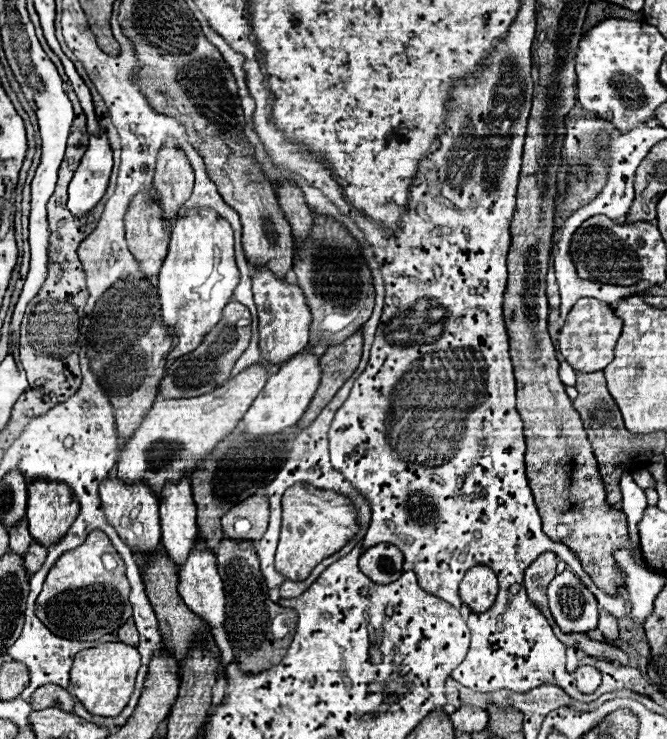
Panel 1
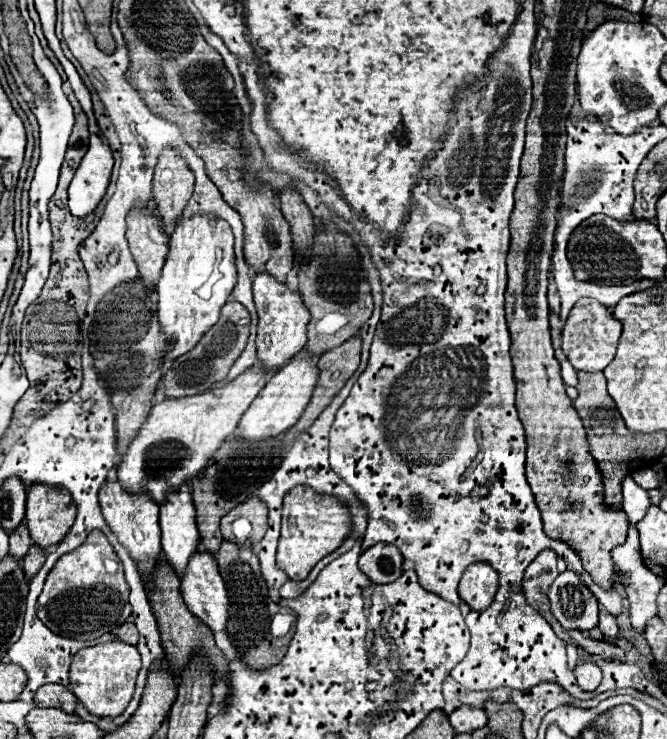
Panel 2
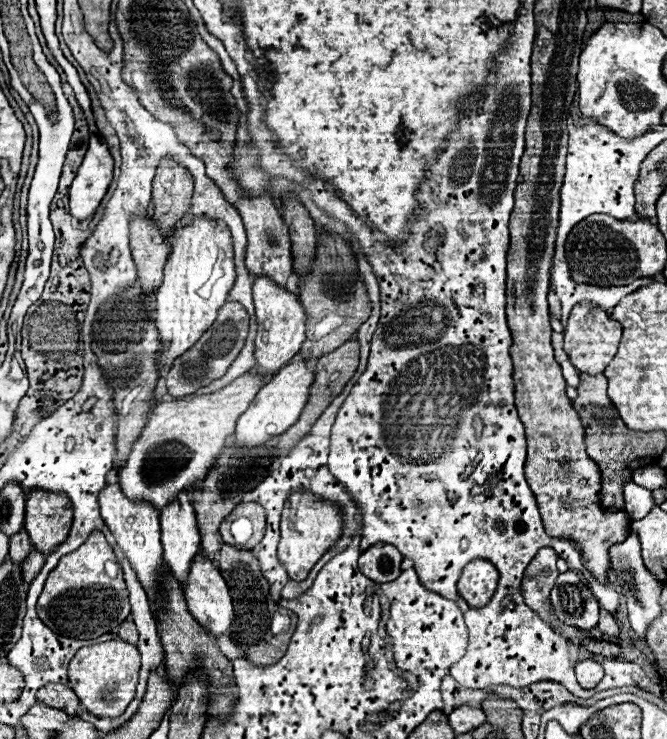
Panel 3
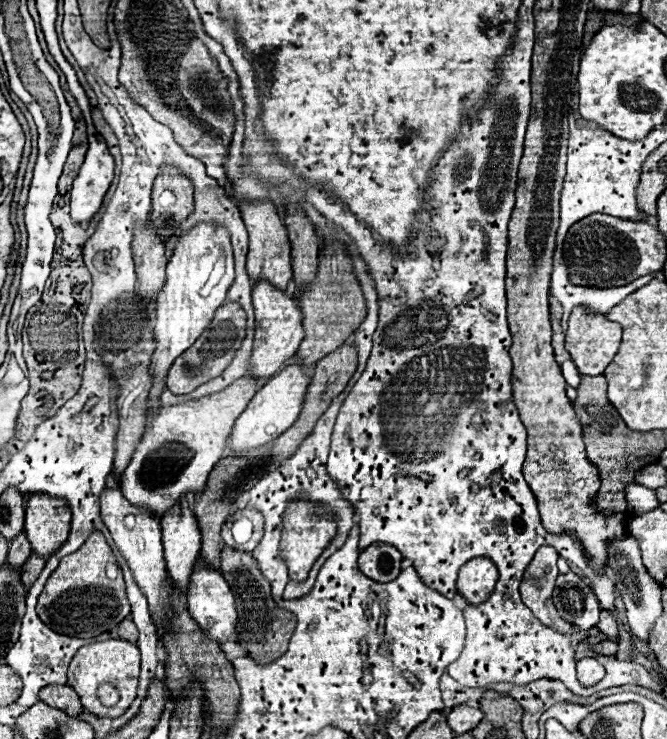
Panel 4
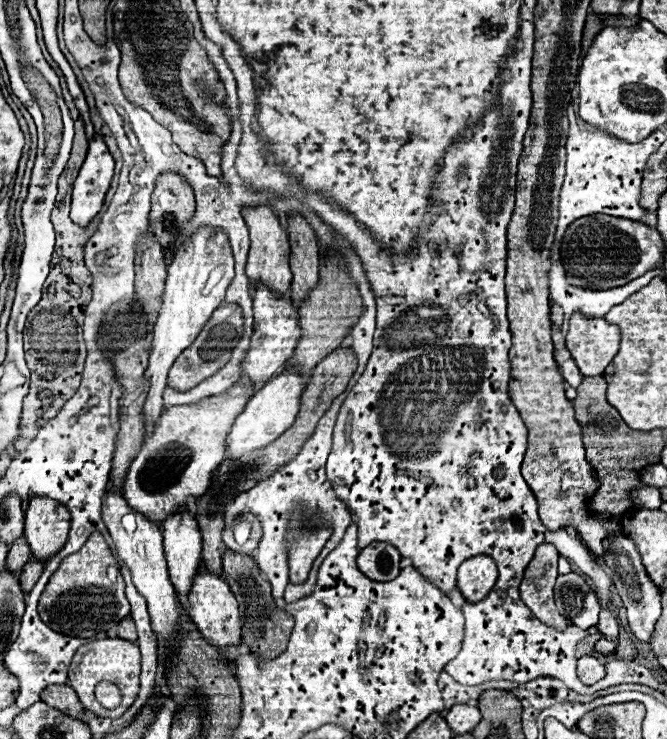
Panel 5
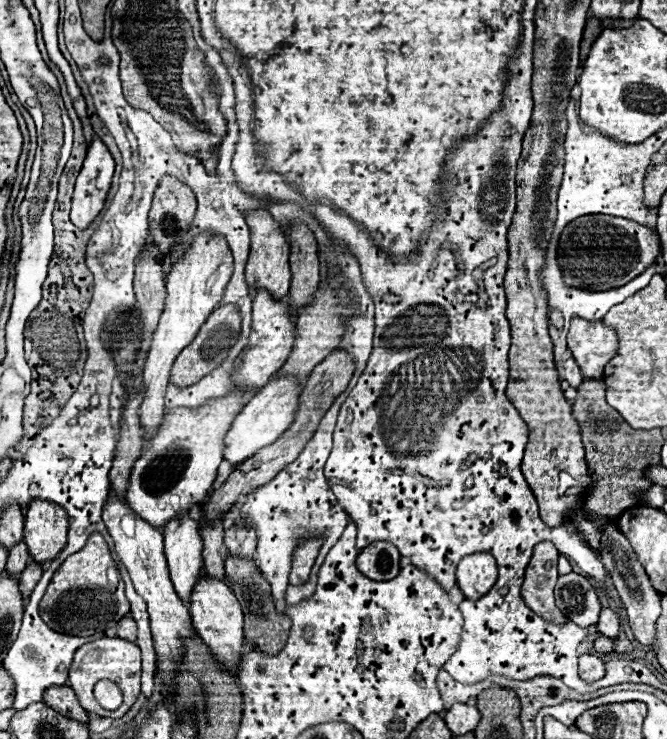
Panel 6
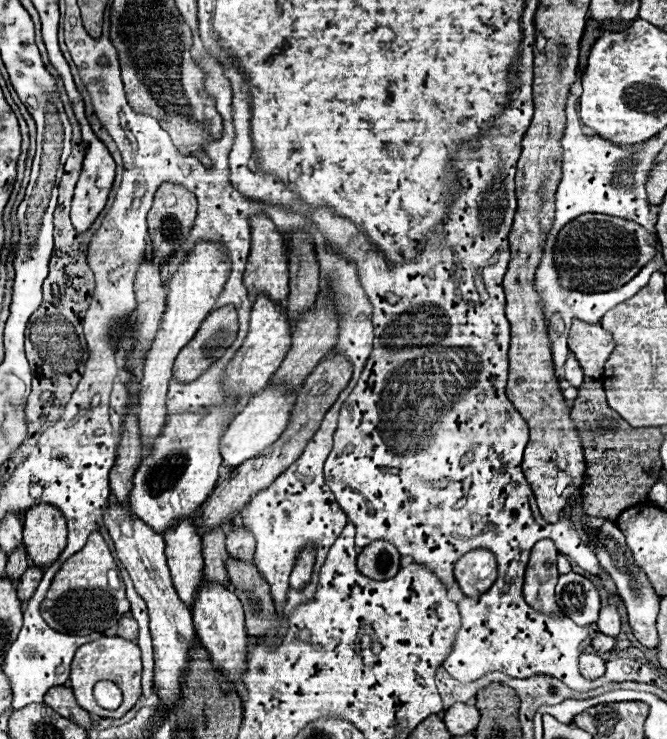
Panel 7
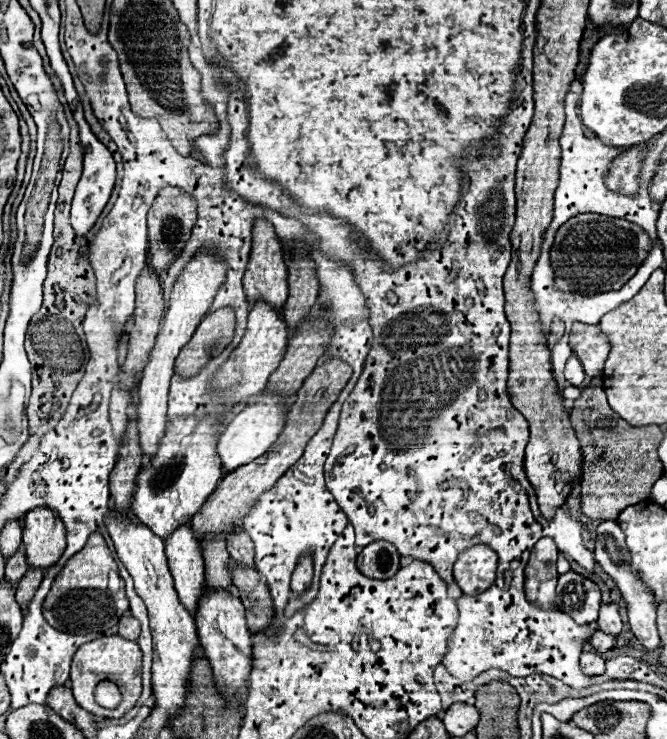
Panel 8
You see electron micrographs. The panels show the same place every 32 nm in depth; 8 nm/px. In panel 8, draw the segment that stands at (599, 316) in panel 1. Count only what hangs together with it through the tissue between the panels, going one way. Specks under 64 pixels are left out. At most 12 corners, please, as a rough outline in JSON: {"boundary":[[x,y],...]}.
{"boundary":[[576,322],[570,346],[586,376],[602,376],[610,342],[598,326]]}

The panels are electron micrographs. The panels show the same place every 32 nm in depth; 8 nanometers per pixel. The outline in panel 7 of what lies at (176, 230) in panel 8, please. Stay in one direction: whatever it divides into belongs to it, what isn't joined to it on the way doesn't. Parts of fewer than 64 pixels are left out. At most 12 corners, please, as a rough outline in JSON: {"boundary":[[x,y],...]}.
{"boundary":[[176,184],[148,212],[152,264],[166,266],[196,220],[196,198]]}

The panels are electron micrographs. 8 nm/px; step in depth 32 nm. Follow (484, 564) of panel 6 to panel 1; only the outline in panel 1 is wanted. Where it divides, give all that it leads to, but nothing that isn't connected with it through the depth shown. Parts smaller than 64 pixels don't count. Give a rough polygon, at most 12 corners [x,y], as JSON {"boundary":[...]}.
{"boundary":[[472,566],[460,598],[472,612],[496,600],[498,578],[488,566]]}

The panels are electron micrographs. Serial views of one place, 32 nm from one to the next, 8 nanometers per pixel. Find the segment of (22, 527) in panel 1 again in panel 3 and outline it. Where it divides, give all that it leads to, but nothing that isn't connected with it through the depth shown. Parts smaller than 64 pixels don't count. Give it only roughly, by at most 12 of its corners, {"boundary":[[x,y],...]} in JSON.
{"boundary":[[26,530],[10,538],[8,558],[22,564],[30,552]]}

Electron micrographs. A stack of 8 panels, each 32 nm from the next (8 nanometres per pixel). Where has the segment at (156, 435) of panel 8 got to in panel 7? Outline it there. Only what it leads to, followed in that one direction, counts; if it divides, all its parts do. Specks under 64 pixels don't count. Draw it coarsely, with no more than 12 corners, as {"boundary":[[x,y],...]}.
{"boundary":[[198,242],[172,276],[140,382],[138,426],[152,450],[178,352],[228,280],[222,244]]}

